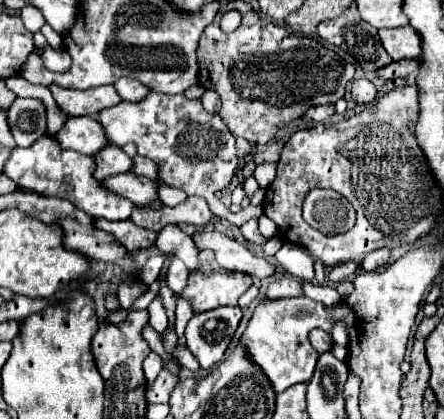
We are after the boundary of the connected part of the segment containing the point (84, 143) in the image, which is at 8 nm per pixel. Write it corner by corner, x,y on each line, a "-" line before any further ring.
69,117
55,139
63,149
71,149
83,155
95,155
109,145
103,125
91,117

